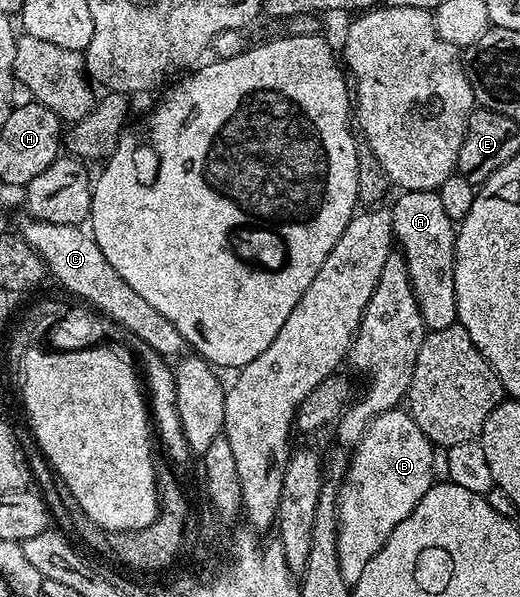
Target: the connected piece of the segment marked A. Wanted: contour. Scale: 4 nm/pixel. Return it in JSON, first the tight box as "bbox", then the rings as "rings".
{"bbox":[392,191,458,331],"rings":[[[437,191],[433,192],[407,192],[395,204],[392,204],[392,226],[394,227],[393,239],[400,247],[400,255],[406,260],[408,266],[408,278],[412,282],[412,290],[416,302],[420,306],[422,321],[426,323],[429,331],[444,330],[452,326],[458,319],[456,310],[456,282],[454,281],[454,237],[456,224],[448,218],[444,205],[440,203]]]}

